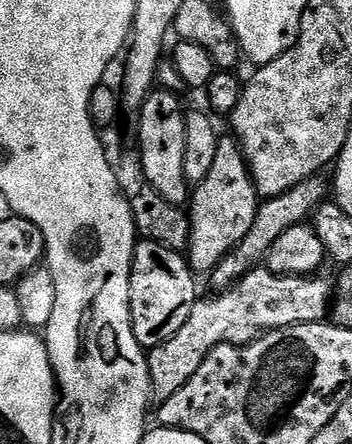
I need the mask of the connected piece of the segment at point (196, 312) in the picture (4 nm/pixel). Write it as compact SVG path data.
M262 266L239 278L226 292L209 294L206 300L205 297L198 299L191 310L191 318L183 322L183 327L177 333L171 334L171 338L167 338L167 342L158 348L148 349L152 403L163 405L171 394L187 386L207 354L220 344L250 344L271 330L322 323L330 315L331 297L335 292L334 285L330 281L328 284L323 277L321 274L275 274L270 268Z

